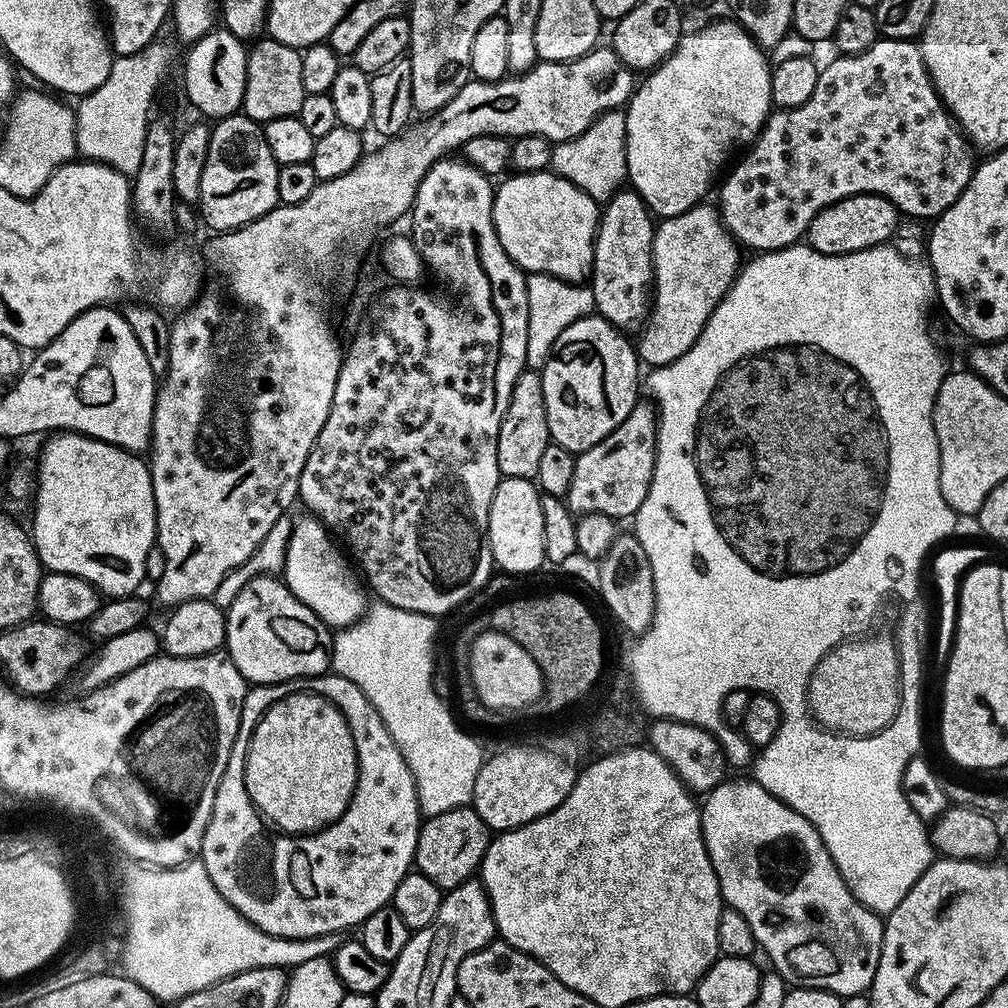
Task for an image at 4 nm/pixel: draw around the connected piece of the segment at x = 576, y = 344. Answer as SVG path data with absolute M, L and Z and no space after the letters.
M599 314L570 322L553 342L550 355L544 360L544 368L539 369L551 443L562 446L567 452L579 454L604 444L623 420L633 415L635 408L632 407L636 404L636 375L639 374L641 365L638 363L637 349L633 345L631 348L627 338L620 332L623 331L617 325L611 324Z

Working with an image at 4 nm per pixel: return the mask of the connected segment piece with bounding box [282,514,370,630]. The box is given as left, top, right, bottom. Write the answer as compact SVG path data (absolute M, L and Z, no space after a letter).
M308 514L305 517L305 520L297 522L296 529L288 540L282 580L289 591L308 606L328 628L347 629L364 616L370 604L369 598L364 597L365 585L357 569L346 559L345 553L340 553L335 548L337 545L330 539L328 529L315 516Z

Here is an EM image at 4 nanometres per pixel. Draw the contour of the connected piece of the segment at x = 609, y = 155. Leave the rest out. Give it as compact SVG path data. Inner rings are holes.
M617 110L599 116L593 124L580 136L572 140L561 140L553 147L551 171L582 189L586 195L599 197L600 192L609 191L608 183L615 178L616 172L608 164L600 164L600 160L625 159L624 143L626 142L625 113Z

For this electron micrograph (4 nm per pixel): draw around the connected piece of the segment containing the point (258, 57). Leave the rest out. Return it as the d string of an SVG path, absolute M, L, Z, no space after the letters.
M271 38L257 39L248 48L246 94L242 105L243 115L249 116L261 126L270 123L274 118L295 116L299 113L302 98L305 95L302 86L301 49L291 48Z

